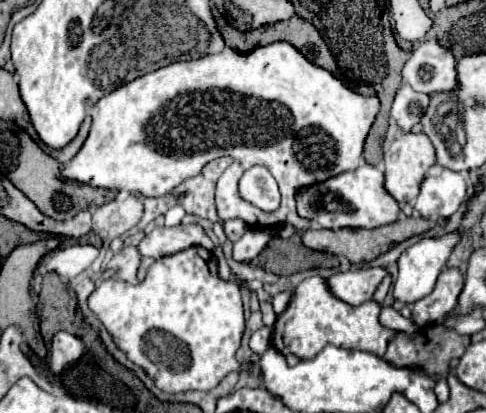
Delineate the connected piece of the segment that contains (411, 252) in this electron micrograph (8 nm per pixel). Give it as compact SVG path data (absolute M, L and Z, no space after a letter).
M458 230L446 232L438 238L422 238L414 246L406 248L398 260L398 278L394 282L394 298L404 304L414 304L416 300L428 296L438 280L438 274L444 270L446 260L450 258L454 246L460 242L462 234Z

